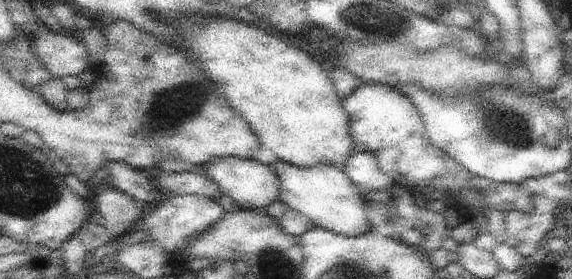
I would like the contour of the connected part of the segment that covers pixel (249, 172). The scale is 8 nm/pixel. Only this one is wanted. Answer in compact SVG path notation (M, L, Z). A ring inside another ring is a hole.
M223 157L203 165L207 177L215 181L225 195L229 195L239 211L263 211L265 207L279 201L281 181L271 165L263 165L257 159L239 159L239 157Z

